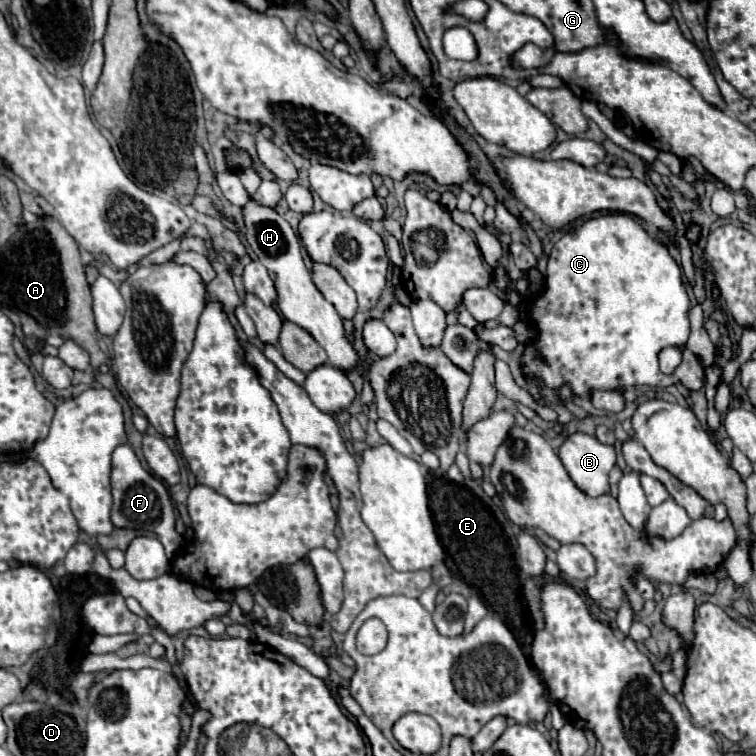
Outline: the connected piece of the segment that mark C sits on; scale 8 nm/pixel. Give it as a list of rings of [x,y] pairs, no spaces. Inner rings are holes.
[[[606,214],[606,216],[598,216],[598,218],[590,218],[588,222],[584,222],[576,232],[572,234],[564,234],[552,248],[550,256],[548,256],[548,266],[546,266],[546,284],[544,284],[544,292],[538,296],[538,300],[530,306],[530,310],[526,310],[528,314],[528,322],[530,326],[538,332],[536,338],[524,346],[522,358],[520,358],[520,370],[526,378],[536,378],[540,380],[546,388],[562,388],[564,384],[568,384],[574,392],[574,396],[580,398],[590,398],[590,394],[594,390],[622,390],[630,388],[630,386],[670,386],[676,382],[684,382],[684,386],[692,392],[692,390],[700,390],[704,386],[704,368],[700,364],[700,360],[686,348],[686,340],[690,334],[690,320],[688,320],[688,312],[690,312],[690,300],[688,294],[682,286],[682,270],[680,266],[674,262],[674,258],[668,254],[666,246],[660,246],[654,238],[650,238],[646,234],[646,230],[628,214]],[[668,346],[678,346],[682,348],[682,364],[672,372],[672,374],[662,374],[658,368],[658,354],[660,350],[668,348]]]

